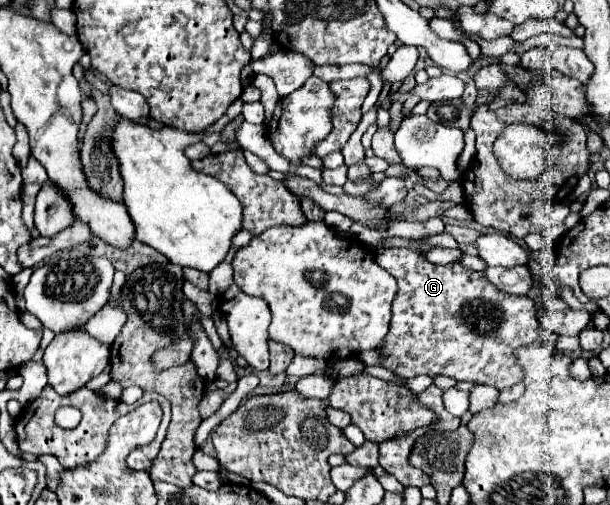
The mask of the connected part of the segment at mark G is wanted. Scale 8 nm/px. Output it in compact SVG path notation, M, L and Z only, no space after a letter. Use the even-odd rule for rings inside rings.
M384 249L376 251L374 259L398 281L398 293L392 303L392 321L386 339L382 341L380 365L392 373L412 379L416 375L446 375L456 381L474 381L508 389L522 381L522 367L514 359L514 351L520 345L532 345L538 339L538 317L530 297L510 295L496 289L486 273L472 271L462 263L434 265L422 253L412 249Z

